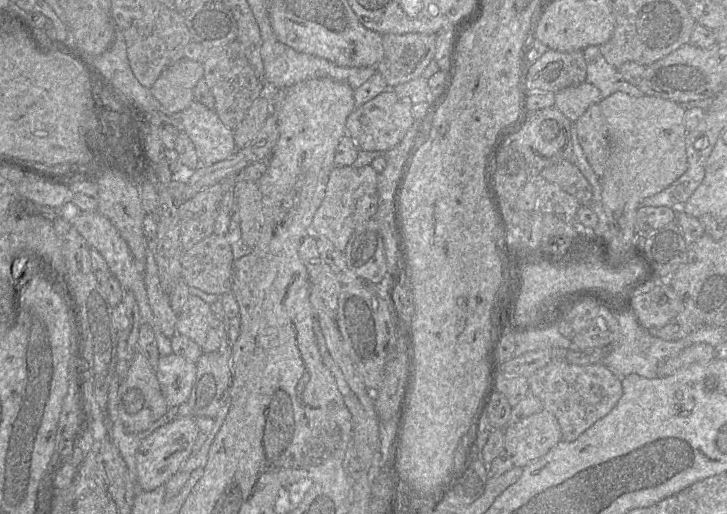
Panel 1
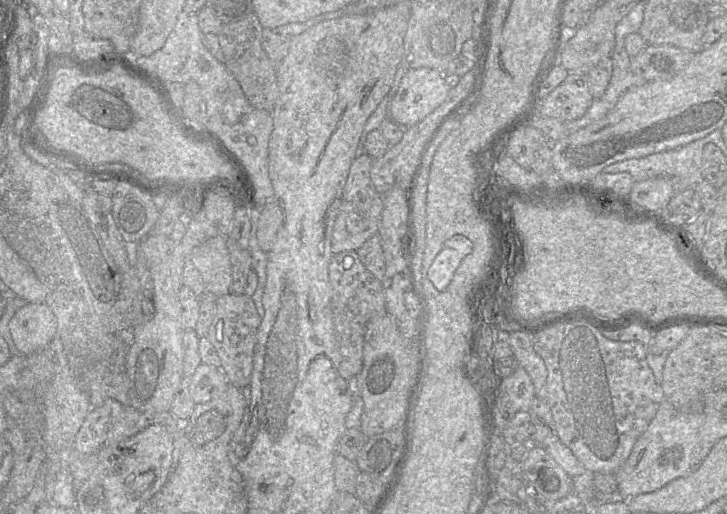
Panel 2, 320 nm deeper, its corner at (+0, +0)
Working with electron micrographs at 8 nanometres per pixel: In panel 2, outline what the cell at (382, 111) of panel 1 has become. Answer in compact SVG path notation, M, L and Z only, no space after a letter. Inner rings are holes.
M431 68L410 69L403 76L395 96L389 103L388 118L403 128L411 127L440 106L450 89L442 73Z

